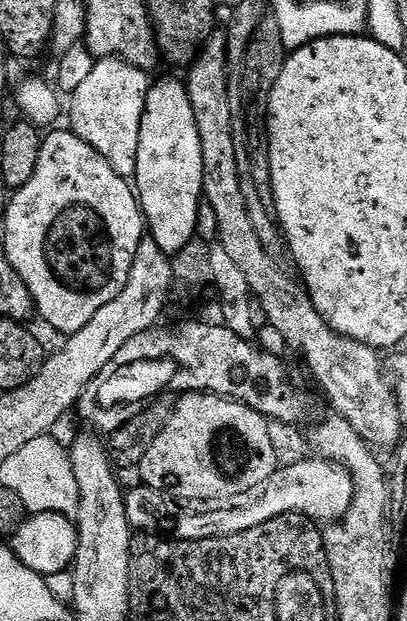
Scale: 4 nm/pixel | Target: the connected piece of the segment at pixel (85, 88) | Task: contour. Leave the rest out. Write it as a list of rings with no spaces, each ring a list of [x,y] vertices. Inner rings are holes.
[[[117,56],[99,59],[88,78],[69,97],[69,127],[88,146],[100,153],[116,174],[130,178],[136,170],[136,158],[140,146],[140,122],[144,114],[144,102],[152,80],[143,69],[133,68],[129,62]]]

